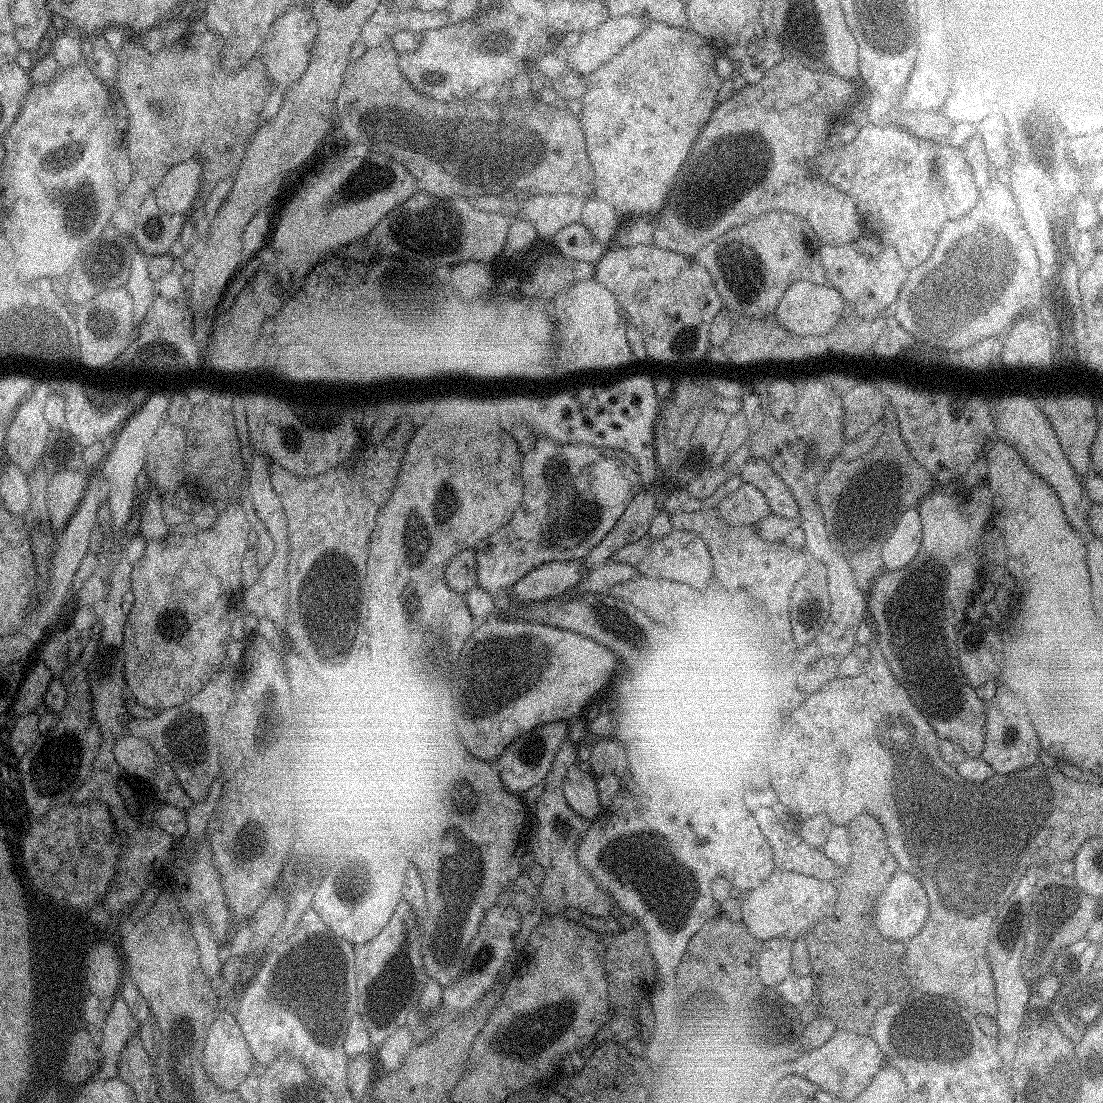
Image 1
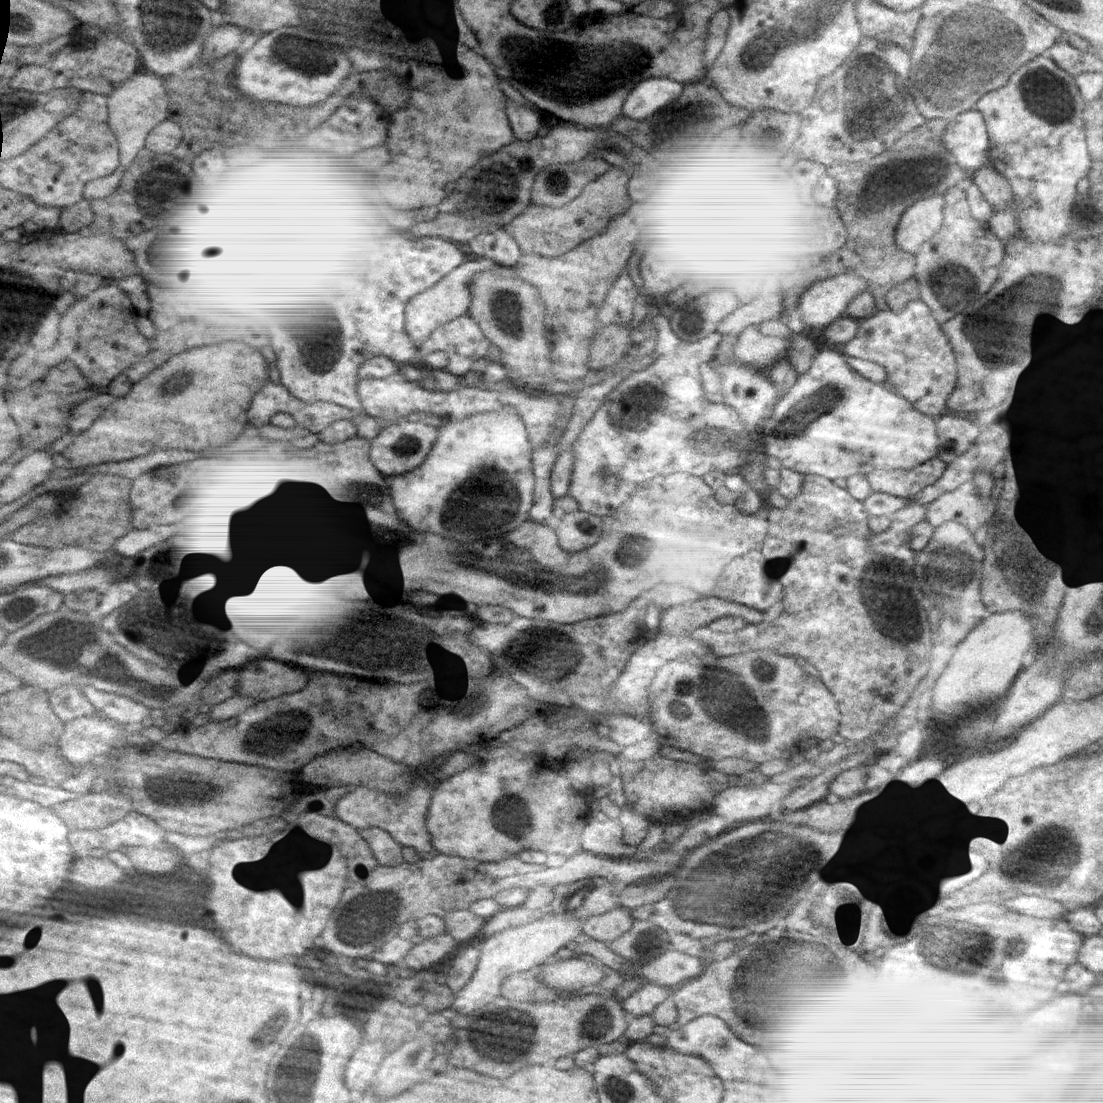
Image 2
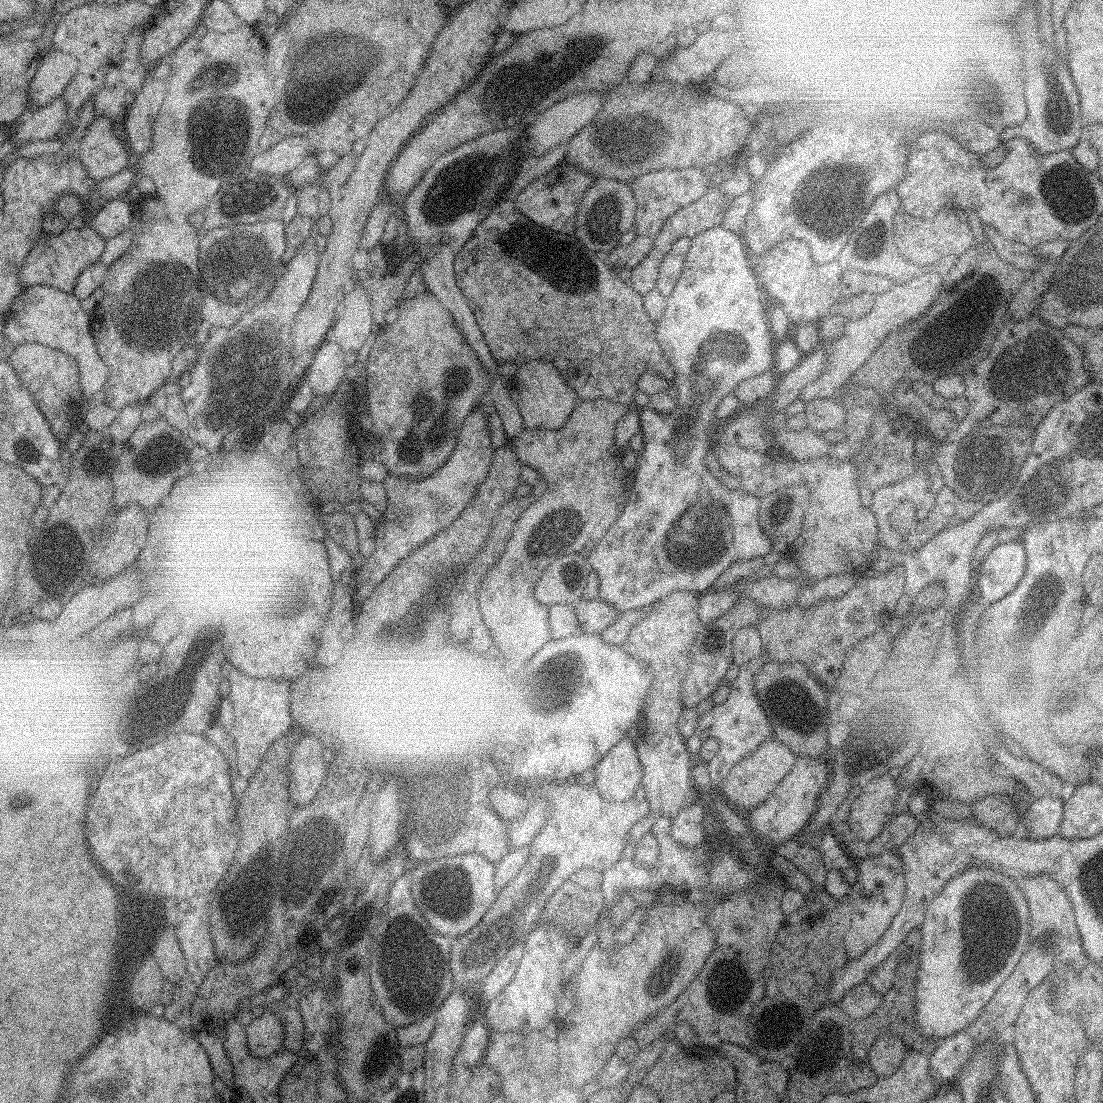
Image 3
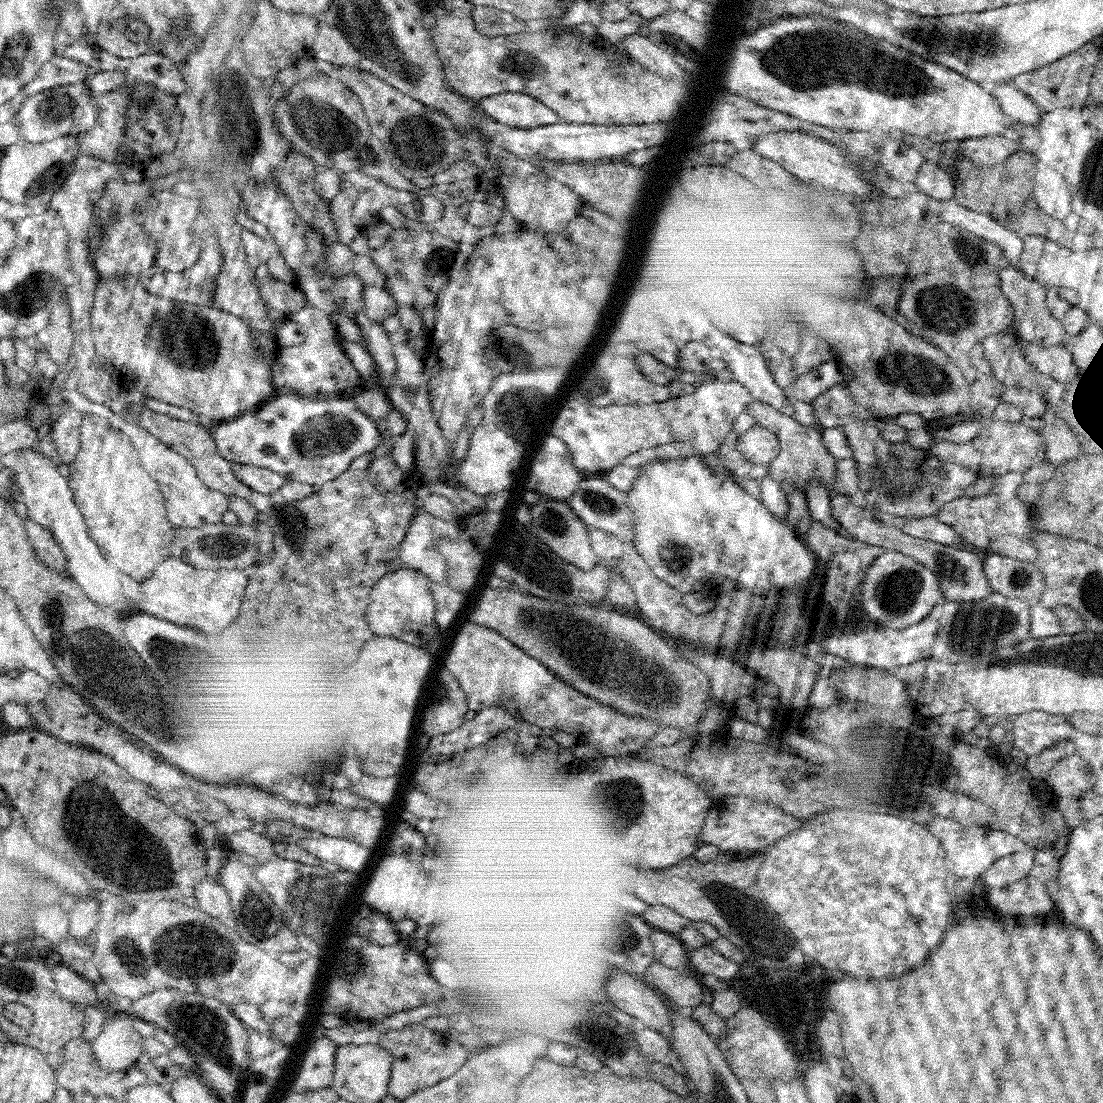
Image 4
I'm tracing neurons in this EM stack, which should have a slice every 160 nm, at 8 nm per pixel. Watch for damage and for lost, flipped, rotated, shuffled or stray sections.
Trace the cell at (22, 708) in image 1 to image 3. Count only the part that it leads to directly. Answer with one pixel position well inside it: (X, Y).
(123, 655)

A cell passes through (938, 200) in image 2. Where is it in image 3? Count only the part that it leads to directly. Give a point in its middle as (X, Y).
(900, 305)

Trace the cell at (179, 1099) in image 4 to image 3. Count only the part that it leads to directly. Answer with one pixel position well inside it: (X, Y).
(44, 124)

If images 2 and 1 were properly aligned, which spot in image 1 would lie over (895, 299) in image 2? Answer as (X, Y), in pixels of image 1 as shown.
(717, 313)

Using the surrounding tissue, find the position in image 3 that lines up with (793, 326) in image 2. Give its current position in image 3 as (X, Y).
(804, 409)

